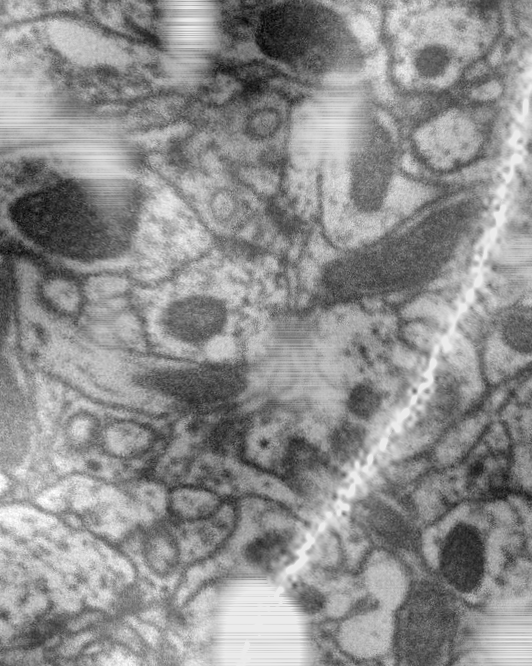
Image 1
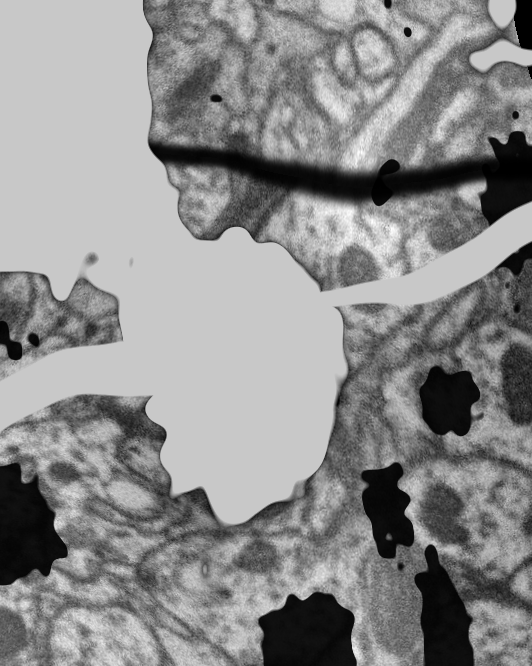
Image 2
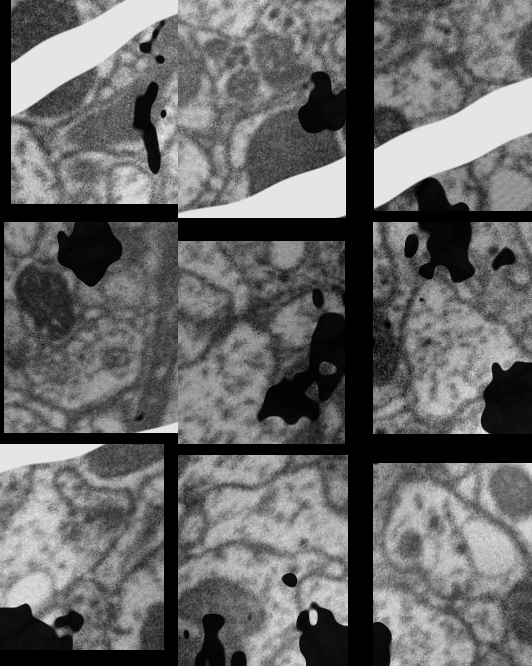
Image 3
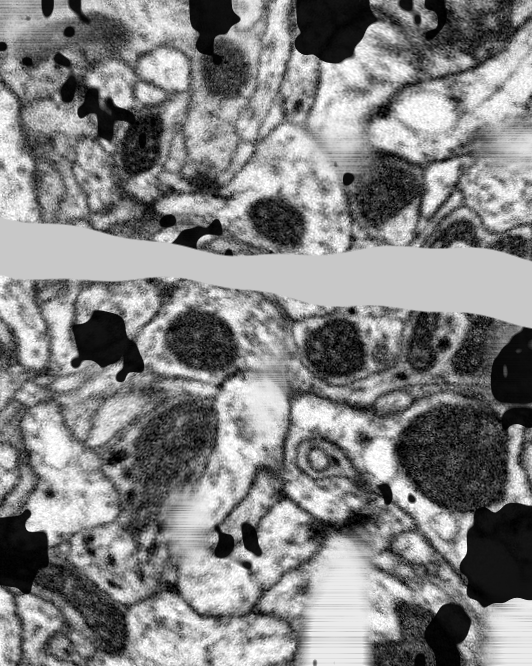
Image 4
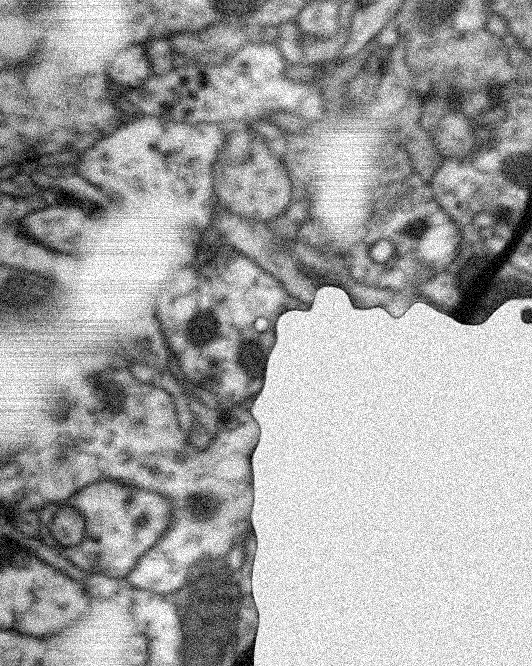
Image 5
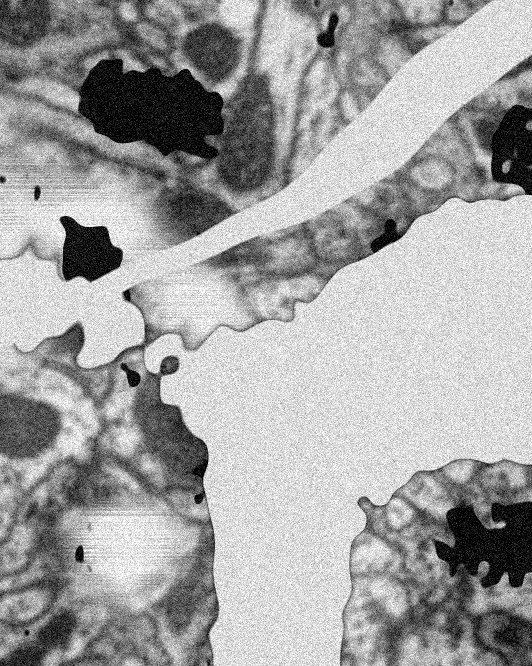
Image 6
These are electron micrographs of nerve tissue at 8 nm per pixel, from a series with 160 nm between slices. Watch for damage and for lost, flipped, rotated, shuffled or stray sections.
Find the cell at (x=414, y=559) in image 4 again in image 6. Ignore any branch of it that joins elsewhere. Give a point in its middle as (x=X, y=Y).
(x=198, y=509)

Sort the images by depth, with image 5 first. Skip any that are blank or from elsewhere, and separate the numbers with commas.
5, 2, 1, 6, 3, 4

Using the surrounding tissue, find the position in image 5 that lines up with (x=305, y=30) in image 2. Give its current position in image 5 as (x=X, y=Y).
(x=219, y=50)

